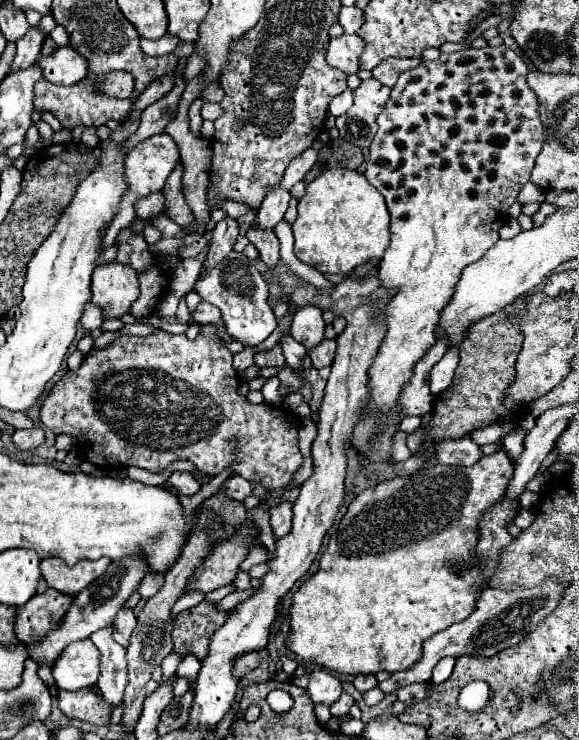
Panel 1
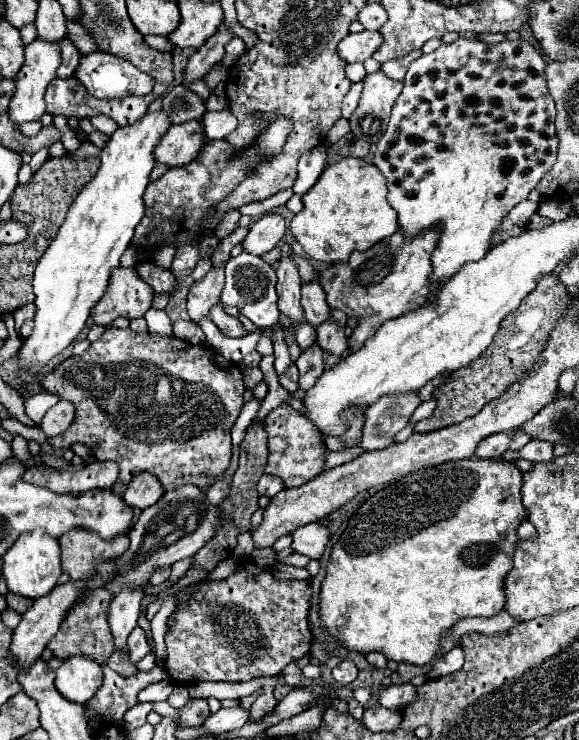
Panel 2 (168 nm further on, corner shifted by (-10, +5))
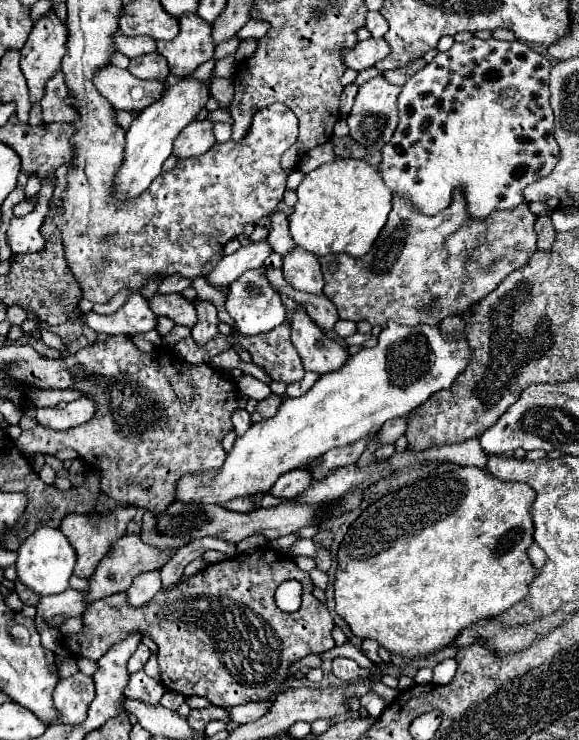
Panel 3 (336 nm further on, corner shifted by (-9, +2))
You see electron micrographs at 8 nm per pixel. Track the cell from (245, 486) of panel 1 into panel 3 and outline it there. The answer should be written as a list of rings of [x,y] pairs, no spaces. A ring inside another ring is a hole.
[[[292,469],[292,471],[288,471],[286,475],[282,475],[282,477],[272,485],[272,489],[270,489],[268,493],[274,495],[274,497],[278,497],[278,499],[292,499],[292,495],[304,491],[304,489],[310,485],[310,481],[312,481],[312,477],[310,477],[306,471],[302,471],[302,469]]]

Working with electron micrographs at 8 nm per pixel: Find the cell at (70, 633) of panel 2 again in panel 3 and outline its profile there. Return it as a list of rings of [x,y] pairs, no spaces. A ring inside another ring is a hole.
[[[264,547],[254,551],[252,555],[236,555],[222,563],[208,565],[204,571],[196,573],[190,579],[180,579],[170,591],[160,591],[150,603],[146,603],[138,611],[126,607],[126,593],[102,597],[84,611],[82,631],[64,635],[64,647],[74,657],[88,657],[92,661],[98,661],[114,643],[122,641],[130,631],[142,631],[142,635],[152,637],[152,641],[158,645],[160,679],[168,691],[186,697],[200,695],[210,699],[214,705],[226,709],[250,701],[272,699],[278,691],[278,685],[286,679],[286,669],[290,663],[308,655],[320,655],[336,645],[332,639],[332,629],[334,621],[326,611],[324,603],[320,603],[312,595],[312,581],[308,573],[300,571],[294,561],[286,559],[286,555]],[[288,579],[296,579],[302,583],[302,605],[294,613],[284,613],[274,603],[276,587]]]

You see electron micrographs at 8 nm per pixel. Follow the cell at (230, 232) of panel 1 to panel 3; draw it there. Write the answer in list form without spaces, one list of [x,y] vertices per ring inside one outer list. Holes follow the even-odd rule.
[[[194,299],[194,307],[198,311],[198,321],[192,327],[192,337],[198,345],[204,345],[218,333],[218,311],[212,301]]]

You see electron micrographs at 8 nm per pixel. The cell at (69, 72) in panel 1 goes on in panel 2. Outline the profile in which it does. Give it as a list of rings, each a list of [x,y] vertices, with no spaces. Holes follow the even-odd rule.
[[[109,52],[85,54],[79,60],[75,78],[95,98],[121,98],[121,96],[145,96],[153,90],[155,80],[131,62],[117,58]]]

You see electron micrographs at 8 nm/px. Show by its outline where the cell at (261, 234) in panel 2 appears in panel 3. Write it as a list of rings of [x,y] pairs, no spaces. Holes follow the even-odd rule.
[[[266,239],[262,241],[250,241],[248,245],[242,245],[236,253],[224,257],[216,269],[208,275],[210,285],[230,285],[232,279],[238,279],[244,271],[256,269],[264,265],[264,259],[272,253],[272,247]]]

